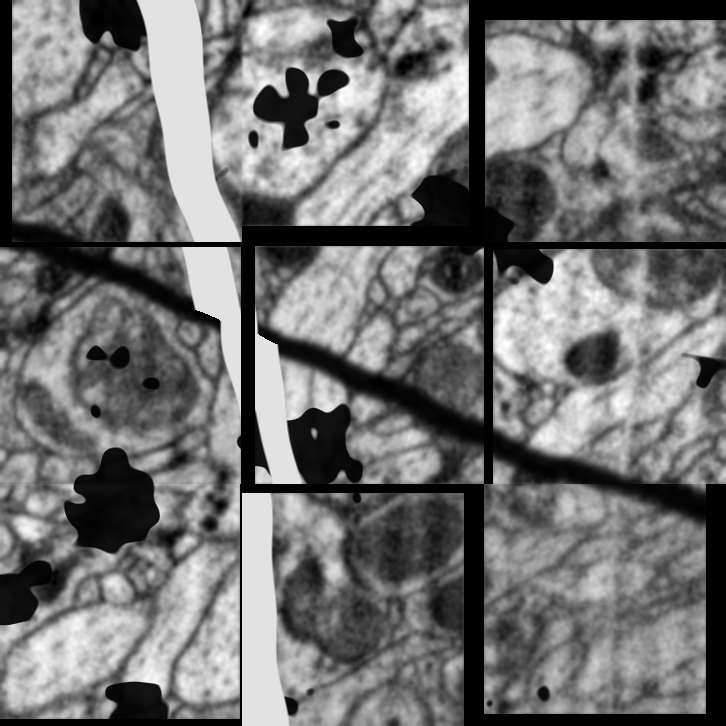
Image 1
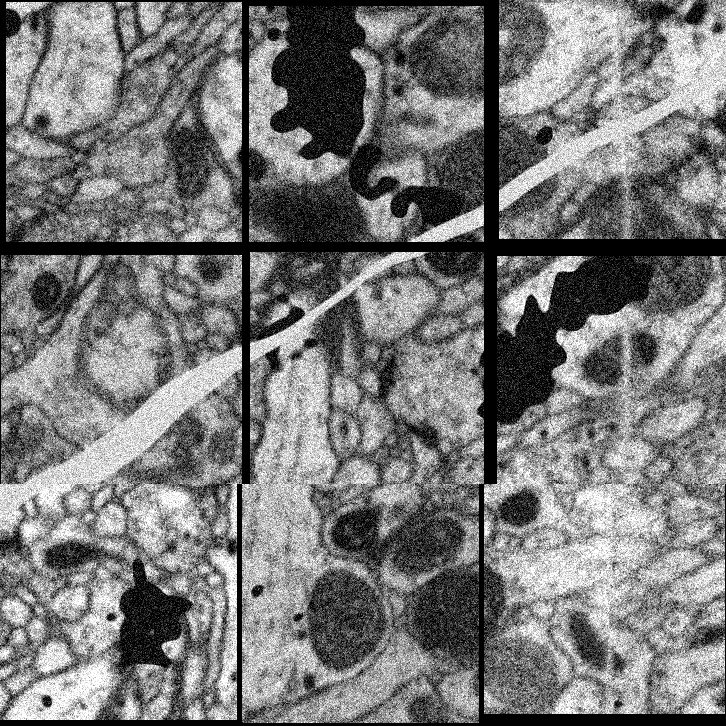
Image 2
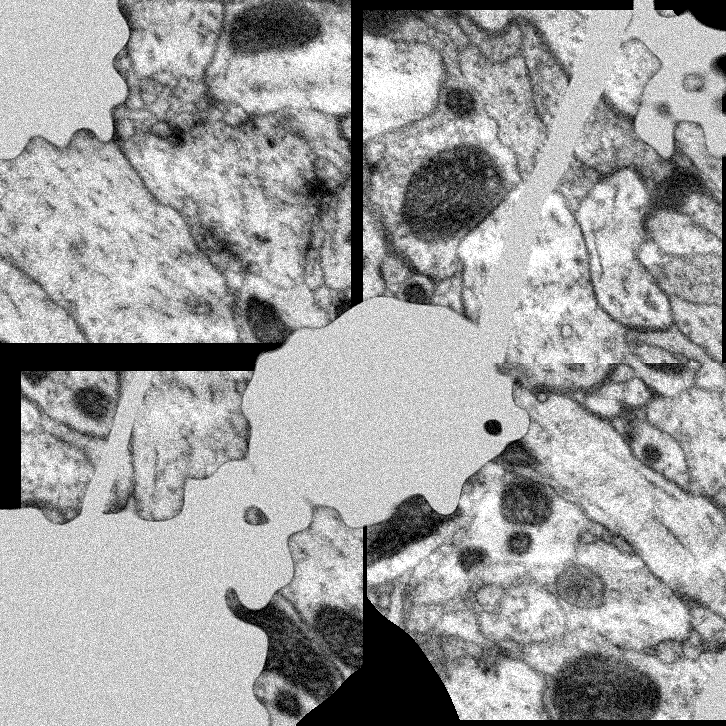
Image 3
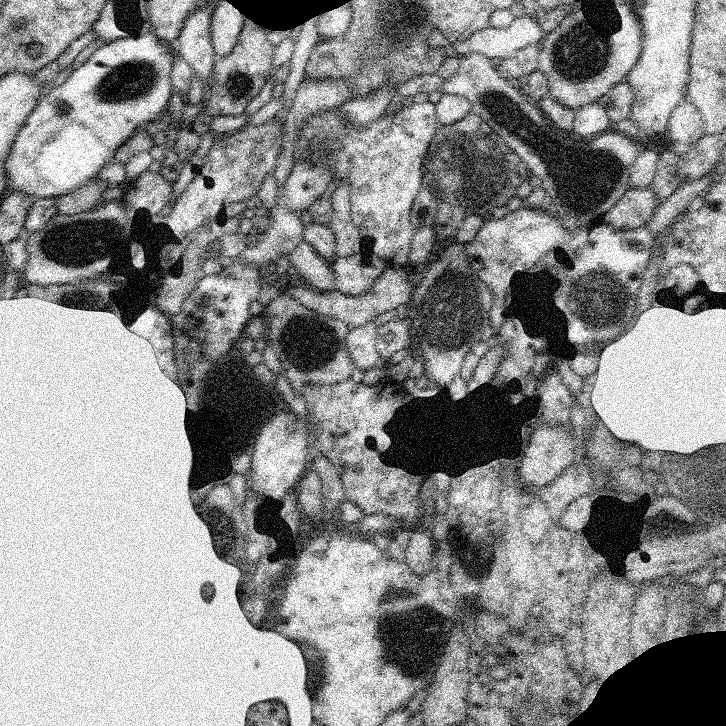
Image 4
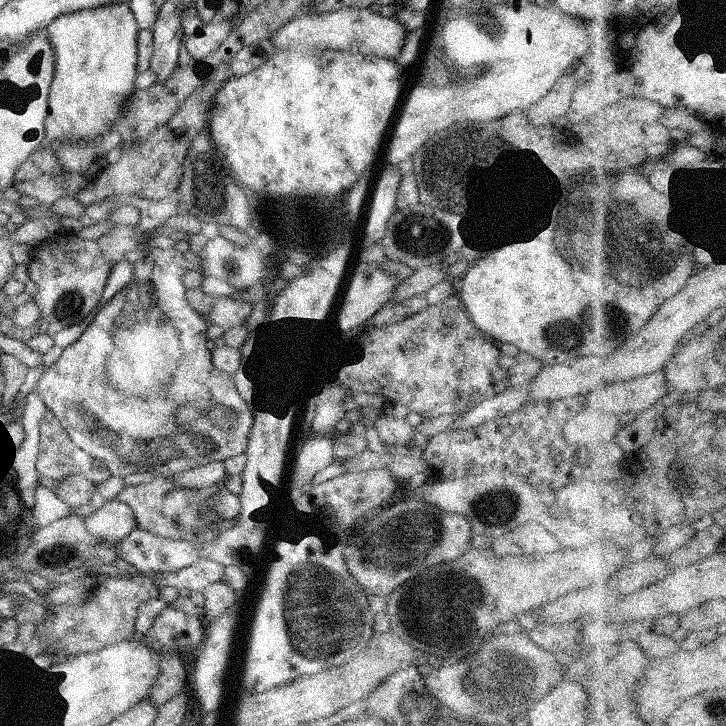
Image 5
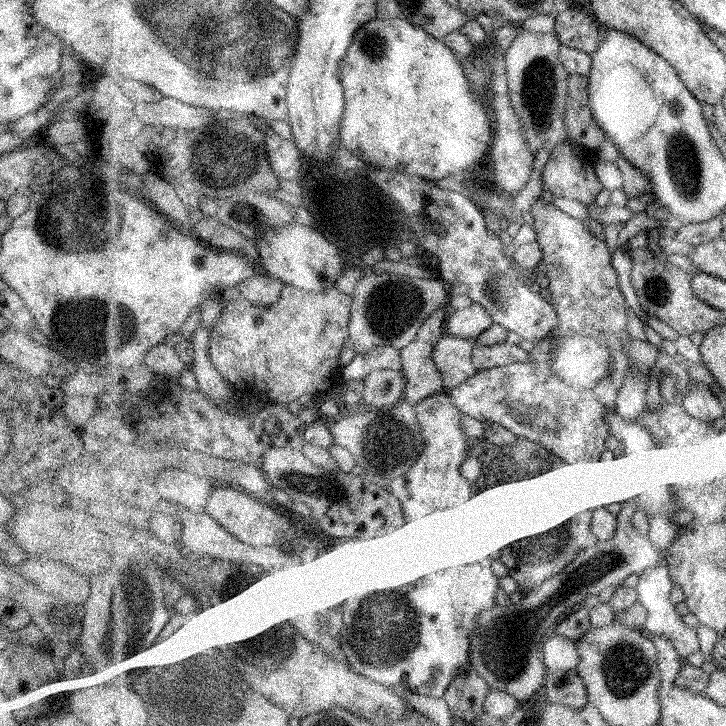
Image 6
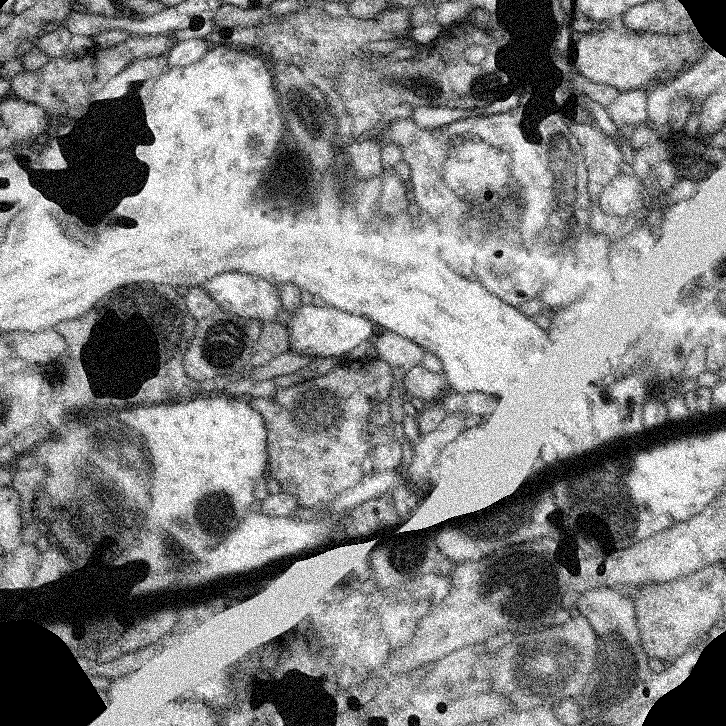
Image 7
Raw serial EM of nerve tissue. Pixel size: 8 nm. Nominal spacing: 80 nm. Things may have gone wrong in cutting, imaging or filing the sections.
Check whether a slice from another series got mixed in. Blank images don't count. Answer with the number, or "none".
3

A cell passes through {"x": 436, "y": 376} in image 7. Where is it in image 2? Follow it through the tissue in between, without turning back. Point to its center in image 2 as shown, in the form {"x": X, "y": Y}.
{"x": 374, "y": 423}

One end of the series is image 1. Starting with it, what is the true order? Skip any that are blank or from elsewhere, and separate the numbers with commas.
1, 7, 5, 2, 6, 4

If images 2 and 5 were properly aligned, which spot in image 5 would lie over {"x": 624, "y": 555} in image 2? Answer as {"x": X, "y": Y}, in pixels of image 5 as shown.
{"x": 614, "y": 558}

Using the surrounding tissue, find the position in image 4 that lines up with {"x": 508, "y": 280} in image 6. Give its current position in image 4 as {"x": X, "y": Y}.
{"x": 256, "y": 237}

